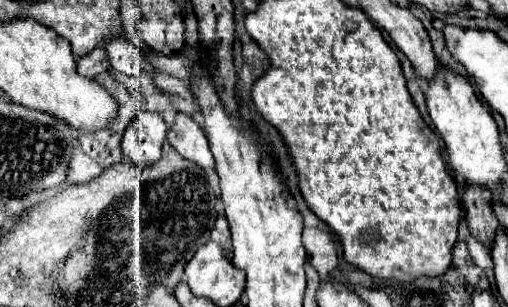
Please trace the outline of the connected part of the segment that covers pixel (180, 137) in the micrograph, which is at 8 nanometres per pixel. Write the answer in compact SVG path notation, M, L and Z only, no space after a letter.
M177 113L175 123L167 133L167 139L179 155L197 163L205 171L215 171L215 161L209 151L207 137L203 129L193 119L189 119L189 115Z

